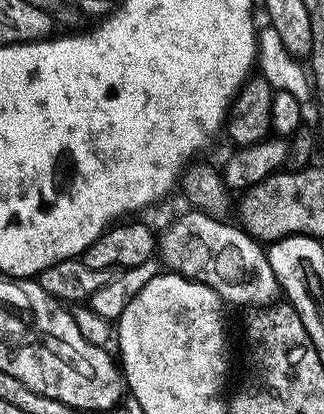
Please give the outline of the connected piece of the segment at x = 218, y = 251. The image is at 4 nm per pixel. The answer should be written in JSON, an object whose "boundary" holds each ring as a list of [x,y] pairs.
{"boundary":[[[188,210],[164,233],[159,233],[159,259],[164,259],[168,263],[165,265],[179,276],[210,286],[210,290],[219,294],[225,305],[266,306],[277,299],[278,285],[274,270],[270,270],[265,245],[235,223],[227,224],[226,221],[224,218],[208,216],[205,212]]]}

